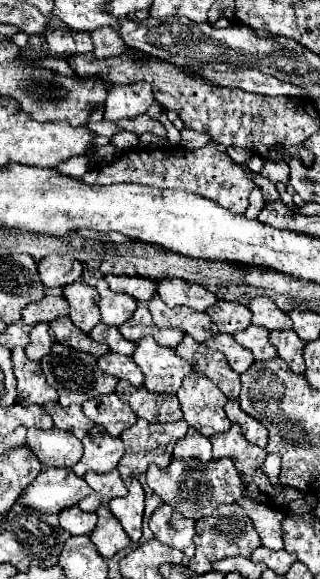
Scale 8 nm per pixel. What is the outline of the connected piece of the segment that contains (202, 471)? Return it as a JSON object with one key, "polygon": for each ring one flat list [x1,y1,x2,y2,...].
{"polygon":[[172,458,168,468,158,468,154,464,148,466,146,482,168,506,176,508,180,514,192,520,212,514,218,504,238,502,246,494,242,474,230,458,210,462,202,462,198,458]]}

